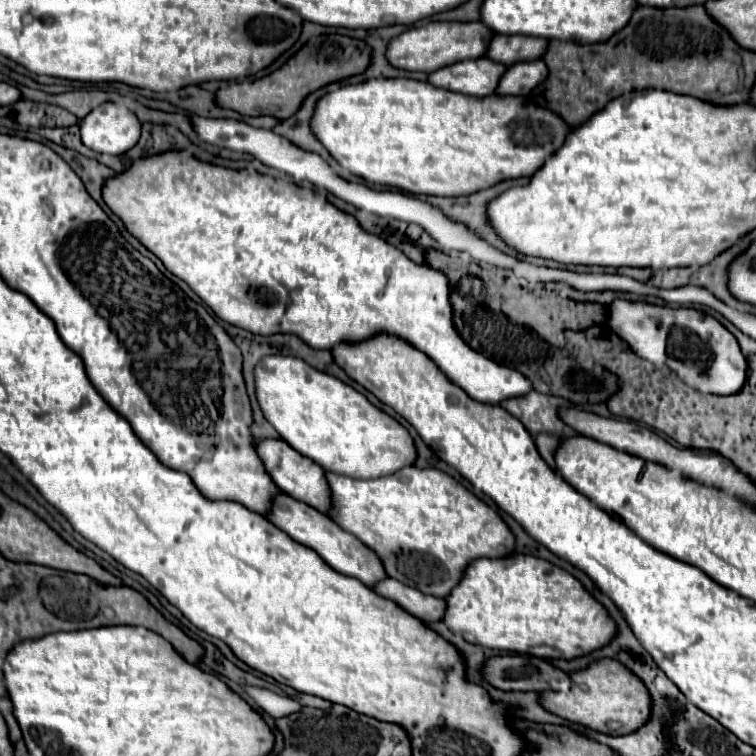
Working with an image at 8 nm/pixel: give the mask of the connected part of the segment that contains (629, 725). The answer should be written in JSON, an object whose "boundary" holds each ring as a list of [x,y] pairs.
{"boundary":[[[598,659],[598,661],[592,661],[586,669],[570,671],[568,675],[572,681],[572,687],[568,693],[560,693],[560,691],[540,693],[538,703],[546,711],[606,735],[632,733],[648,719],[650,697],[646,697],[642,683],[638,683],[638,679],[624,665],[618,665],[618,661]]]}

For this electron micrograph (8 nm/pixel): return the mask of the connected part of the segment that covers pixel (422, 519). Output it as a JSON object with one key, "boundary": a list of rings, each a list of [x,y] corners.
{"boundary":[[[408,465],[392,475],[366,481],[326,471],[326,479],[330,487],[330,509],[326,515],[344,531],[358,537],[368,549],[372,549],[382,561],[388,577],[394,577],[396,581],[426,595],[444,597],[450,593],[472,559],[504,557],[514,551],[514,535],[500,515],[464,489],[456,479],[438,469],[420,469],[416,465]]]}

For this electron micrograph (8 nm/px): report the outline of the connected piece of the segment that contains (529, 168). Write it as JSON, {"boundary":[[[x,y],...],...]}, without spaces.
{"boundary":[[[368,79],[368,81],[358,83],[358,85],[342,85],[338,89],[332,89],[316,101],[314,113],[310,117],[310,129],[316,135],[316,139],[326,147],[330,157],[334,161],[338,161],[352,175],[358,175],[358,177],[366,179],[368,183],[374,183],[374,185],[398,187],[398,189],[402,189],[406,193],[414,193],[414,195],[442,195],[442,197],[470,195],[474,191],[492,187],[494,183],[498,183],[502,179],[530,177],[530,173],[534,173],[534,169],[538,169],[538,165],[542,165],[542,161],[546,159],[546,153],[552,153],[554,149],[558,149],[558,145],[562,145],[562,141],[566,139],[566,133],[570,131],[570,127],[558,115],[550,113],[548,109],[536,107],[534,103],[526,101],[524,97],[488,95],[488,97],[482,97],[482,99],[478,97],[476,99],[476,97],[466,97],[466,95],[460,95],[460,93],[450,93],[446,89],[438,89],[430,83],[414,81],[414,79]]]}

